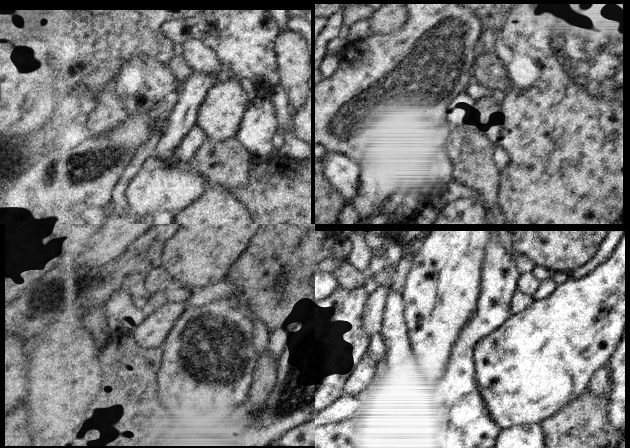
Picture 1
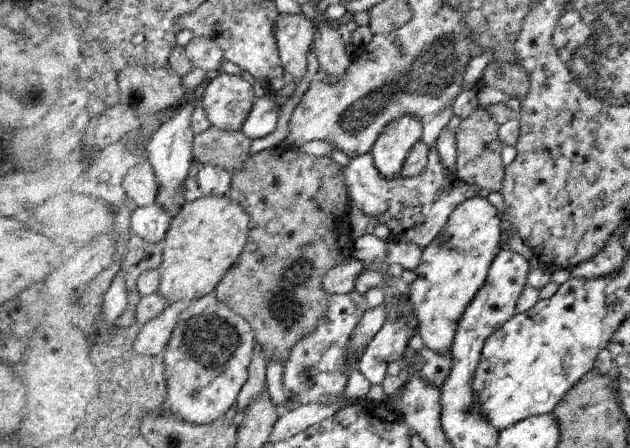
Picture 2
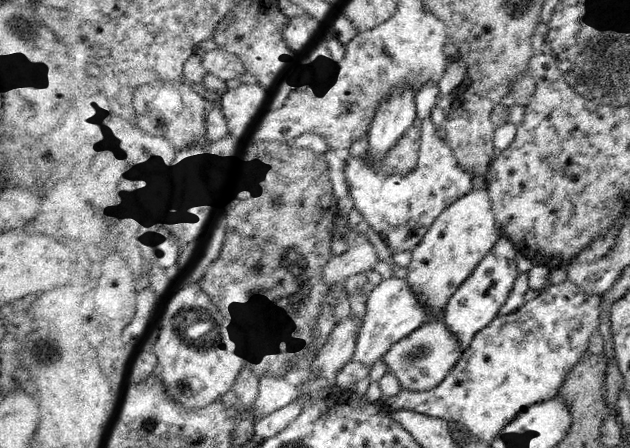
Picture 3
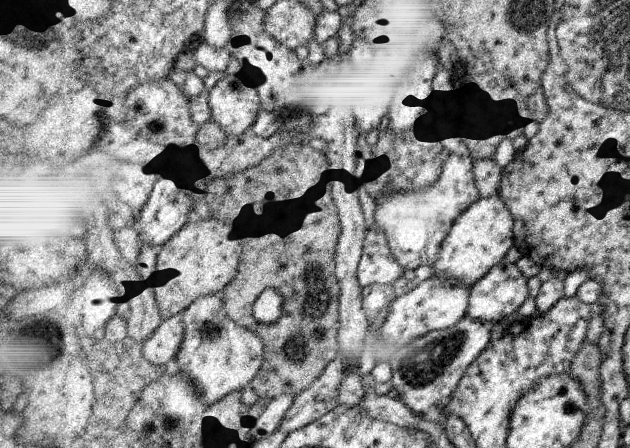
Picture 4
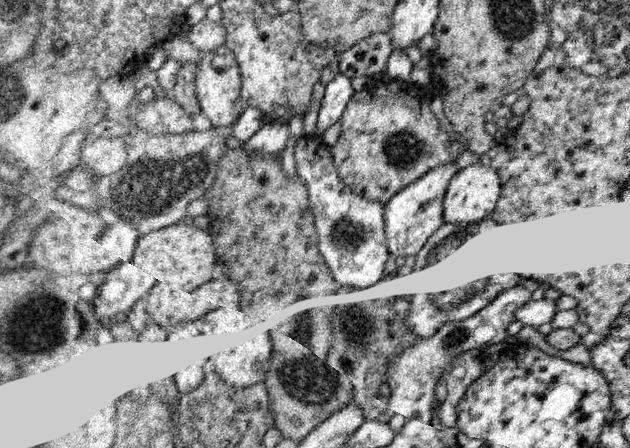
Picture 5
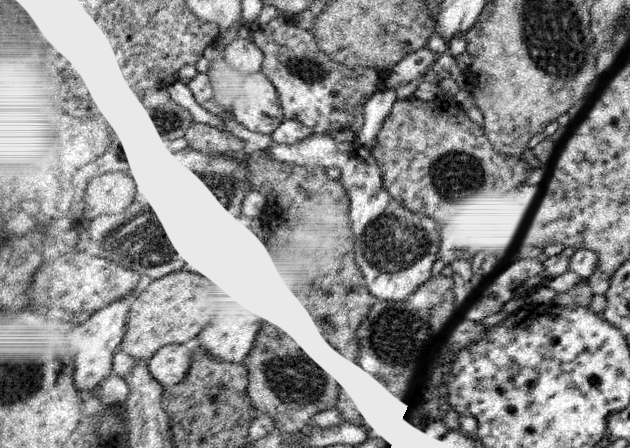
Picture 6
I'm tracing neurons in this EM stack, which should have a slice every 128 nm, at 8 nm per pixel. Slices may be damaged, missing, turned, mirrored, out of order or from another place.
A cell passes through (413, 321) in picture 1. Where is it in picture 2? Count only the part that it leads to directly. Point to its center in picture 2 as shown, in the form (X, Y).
(453, 269)

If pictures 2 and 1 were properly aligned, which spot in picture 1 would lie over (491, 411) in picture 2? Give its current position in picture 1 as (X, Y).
(486, 417)

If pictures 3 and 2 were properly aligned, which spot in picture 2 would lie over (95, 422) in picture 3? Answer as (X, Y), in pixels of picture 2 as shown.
(81, 414)

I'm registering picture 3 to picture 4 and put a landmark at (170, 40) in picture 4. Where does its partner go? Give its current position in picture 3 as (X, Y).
(183, 47)

